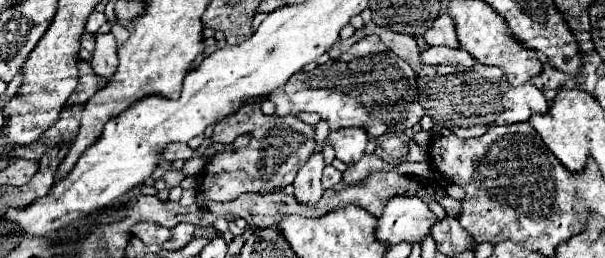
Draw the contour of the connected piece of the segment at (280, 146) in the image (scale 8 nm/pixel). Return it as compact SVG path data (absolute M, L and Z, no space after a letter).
M247 103L247 105L243 105L243 107L239 109L239 111L235 111L235 115L231 115L231 117L227 117L227 119L223 121L223 123L217 123L217 125L215 125L215 129L213 129L213 135L211 135L211 139L213 139L215 143L231 143L232 144L235 141L235 139L239 137L239 135L249 135L249 137L251 137L251 141L249 141L249 145L247 145L247 147L243 147L243 149L239 149L239 151L237 149L231 148L231 151L227 149L227 151L223 151L223 153L217 153L217 155L215 155L215 157L213 157L213 159L211 159L211 161L209 161L207 165L205 165L205 171L203 171L203 179L201 179L201 183L199 183L198 196L200 191L202 192L201 196L203 196L204 200L216 201L216 202L228 202L228 201L233 201L233 199L237 199L237 197L239 197L239 195L243 195L243 193L273 193L273 191L281 191L283 187L287 187L287 185L291 185L291 183L295 181L295 175L297 175L297 171L299 171L299 167L303 167L303 163L305 163L305 161L307 161L307 159L311 157L311 153L313 153L313 149L315 149L315 145L317 145L317 143L313 141L313 133L315 133L315 131L313 131L313 125L305 125L305 123L299 120L296 116L287 115L287 116L280 117L275 114L263 115L263 113L261 113L261 109L259 109L259 103Z

